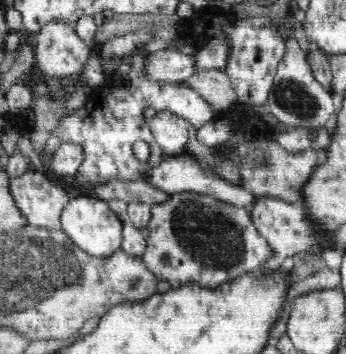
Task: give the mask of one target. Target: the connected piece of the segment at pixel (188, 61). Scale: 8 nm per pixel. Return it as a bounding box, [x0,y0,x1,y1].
[149,49,197,81]

